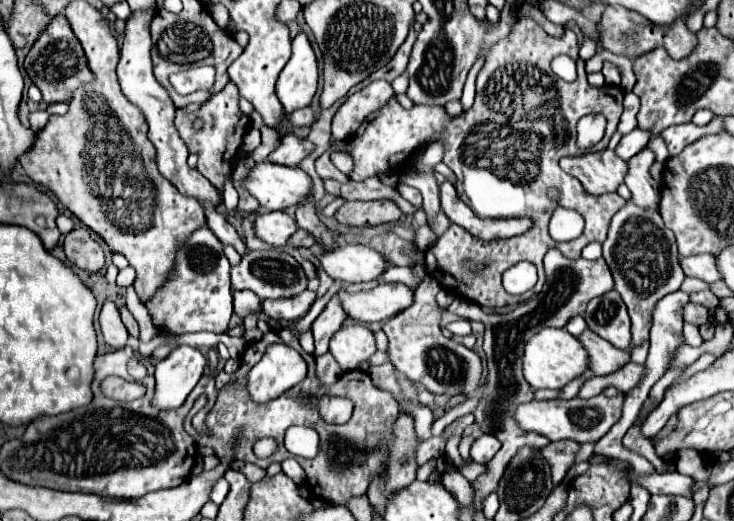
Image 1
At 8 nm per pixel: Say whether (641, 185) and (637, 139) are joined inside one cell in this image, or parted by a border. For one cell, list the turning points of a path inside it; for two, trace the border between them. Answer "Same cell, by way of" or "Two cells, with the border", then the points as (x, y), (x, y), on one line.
Two cells, with the border (628, 161), (649, 147)

